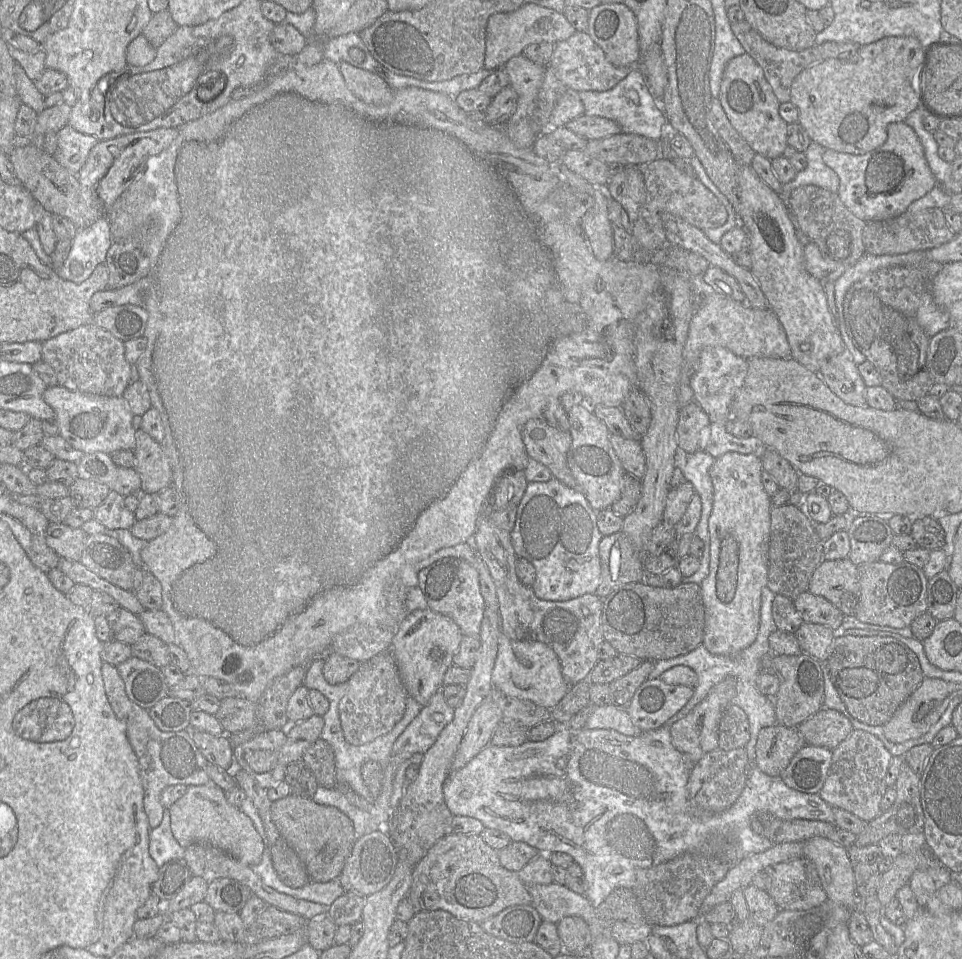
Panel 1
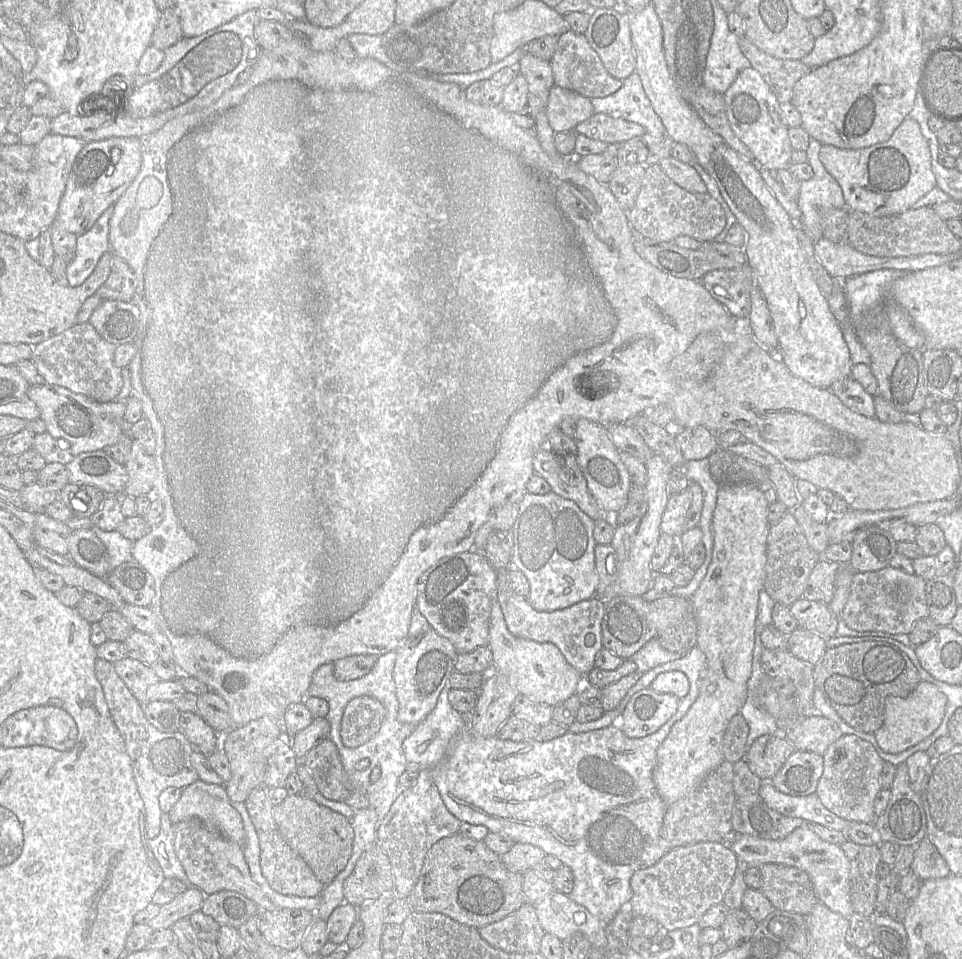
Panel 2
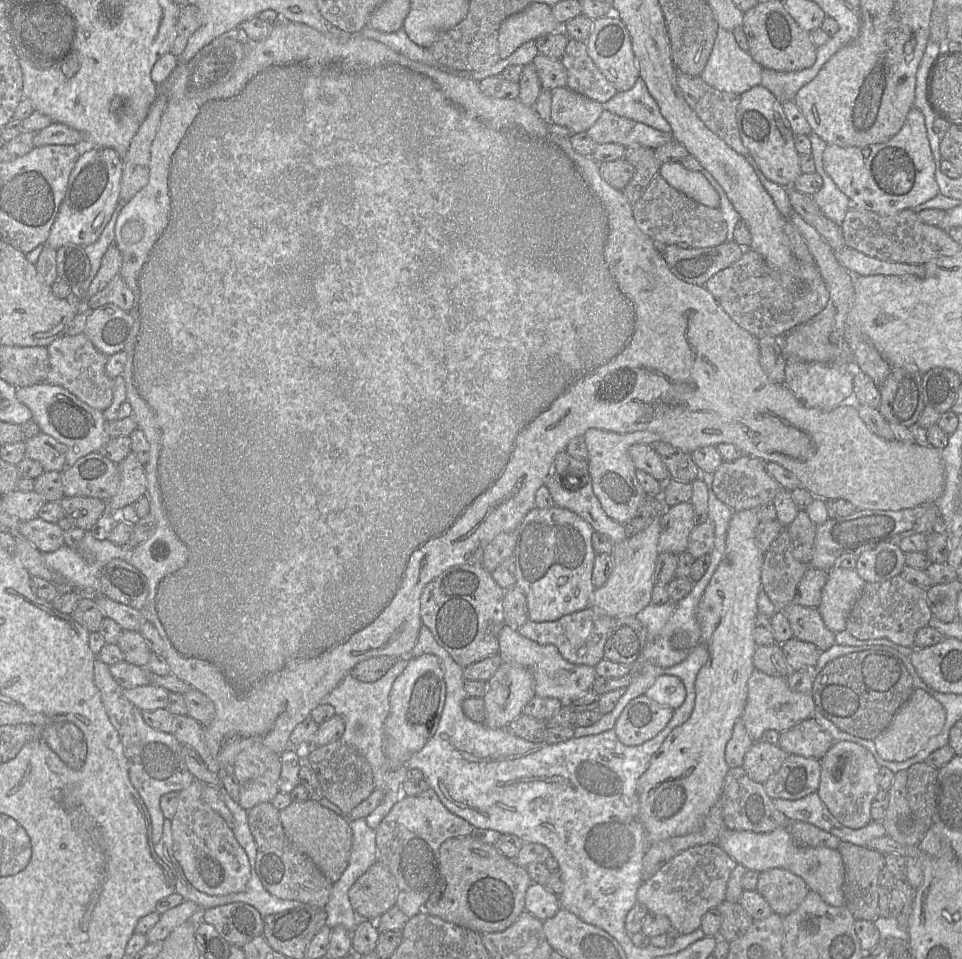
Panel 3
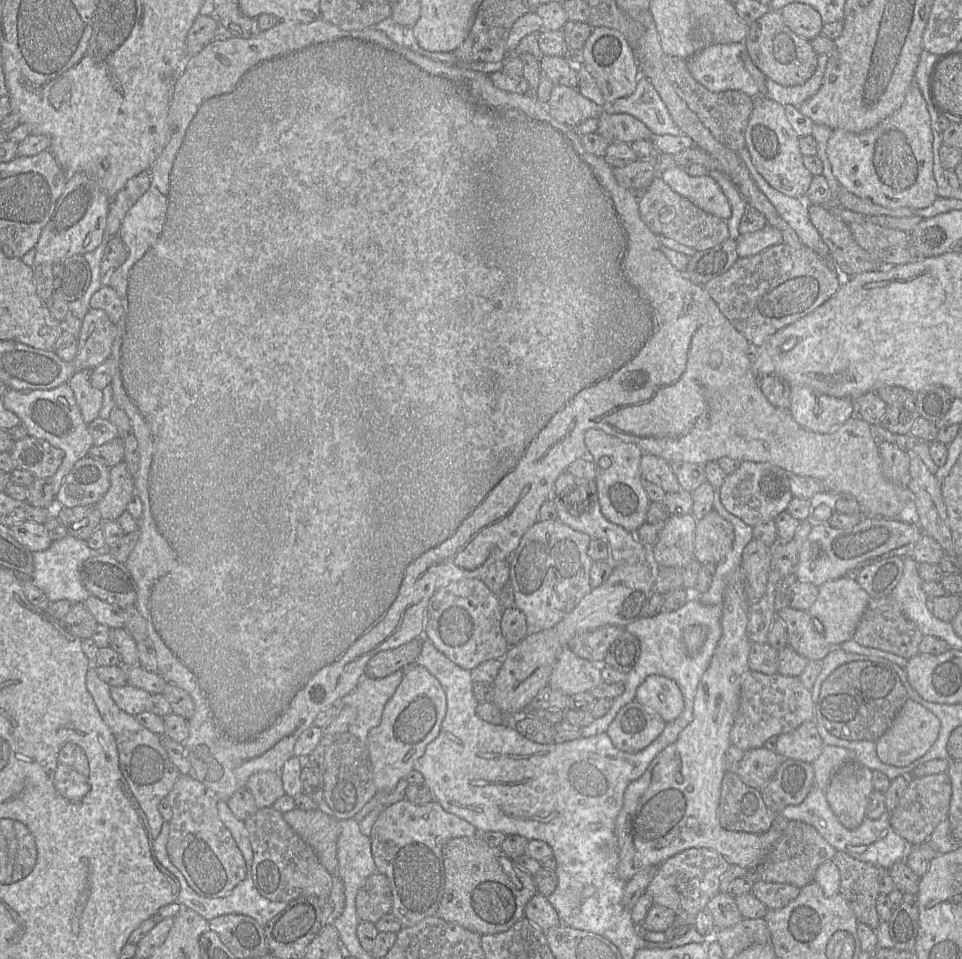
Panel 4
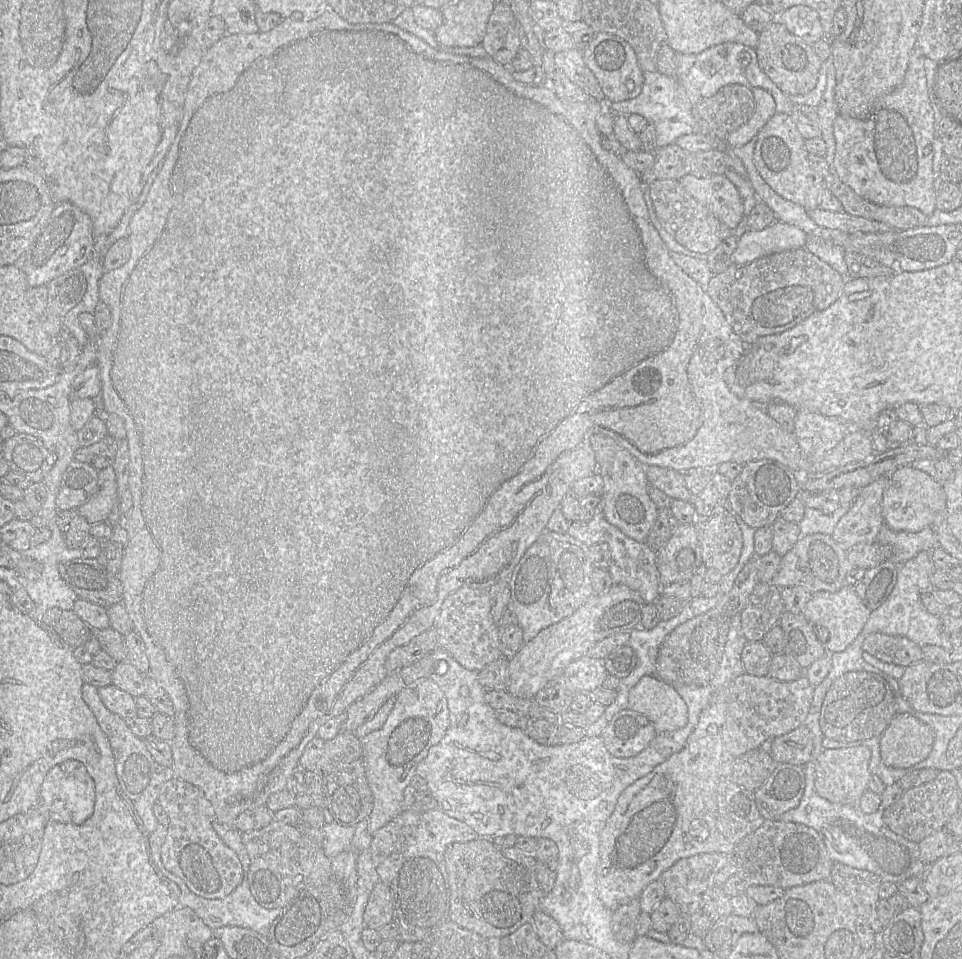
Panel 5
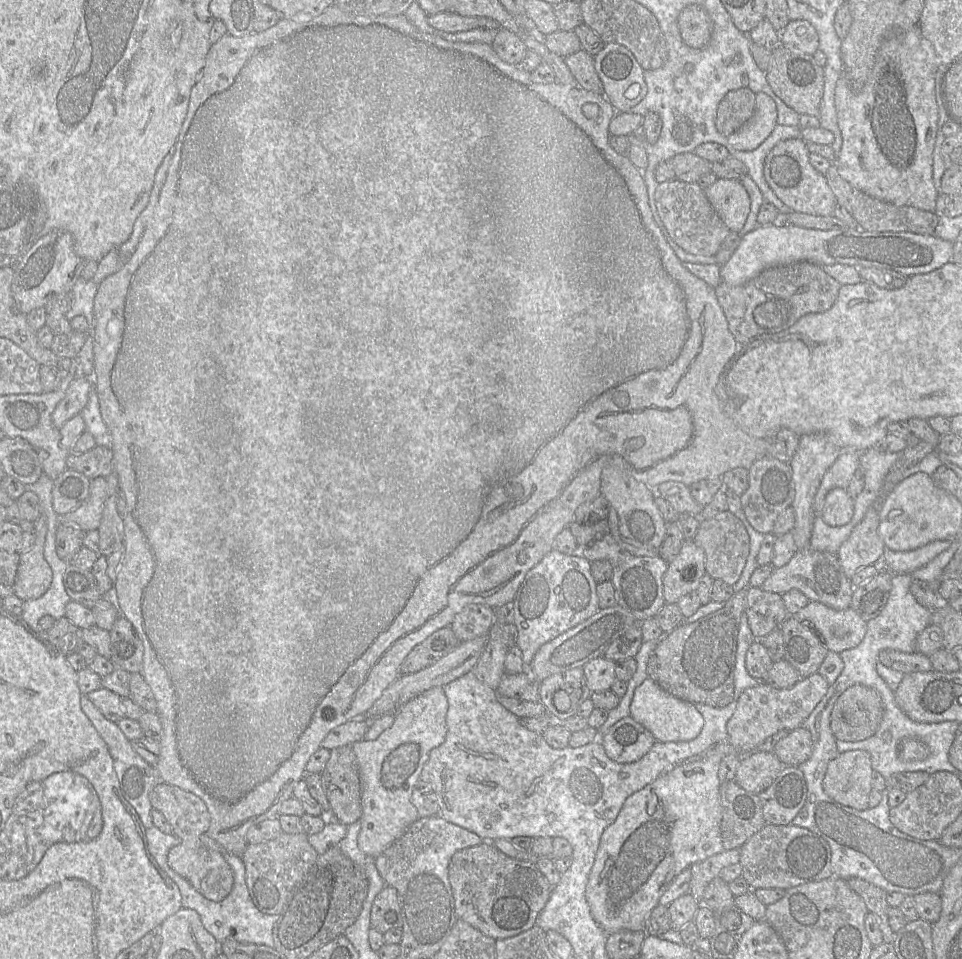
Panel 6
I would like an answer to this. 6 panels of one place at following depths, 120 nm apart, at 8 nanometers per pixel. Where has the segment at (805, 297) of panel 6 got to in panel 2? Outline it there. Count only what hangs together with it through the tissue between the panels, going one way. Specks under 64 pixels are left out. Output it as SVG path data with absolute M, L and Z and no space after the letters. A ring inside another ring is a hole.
M749 264L734 269L712 270L700 280L712 297L735 318L748 318L750 291L755 286Z

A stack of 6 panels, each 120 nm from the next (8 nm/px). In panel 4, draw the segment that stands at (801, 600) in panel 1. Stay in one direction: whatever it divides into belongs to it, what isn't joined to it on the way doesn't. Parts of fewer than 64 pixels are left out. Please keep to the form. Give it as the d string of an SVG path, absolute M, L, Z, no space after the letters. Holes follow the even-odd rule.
M779 606L777 617L786 627L787 645L809 662L821 662L832 650L825 636L814 629L808 611Z

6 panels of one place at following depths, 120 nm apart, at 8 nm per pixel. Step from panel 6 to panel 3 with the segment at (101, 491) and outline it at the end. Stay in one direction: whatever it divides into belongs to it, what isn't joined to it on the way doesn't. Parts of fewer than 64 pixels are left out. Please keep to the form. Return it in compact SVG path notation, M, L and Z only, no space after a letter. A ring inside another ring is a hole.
M131 451L120 464L119 486L116 494L107 502L108 511L115 513L127 505L132 505L141 496L146 495L147 481L145 466Z

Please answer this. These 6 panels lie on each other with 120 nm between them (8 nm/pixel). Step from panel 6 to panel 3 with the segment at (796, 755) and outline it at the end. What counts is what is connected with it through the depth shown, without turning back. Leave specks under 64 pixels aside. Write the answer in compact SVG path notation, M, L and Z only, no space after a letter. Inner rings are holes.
M814 717L807 718L794 727L781 732L778 746L788 755L798 755L821 760L834 739Z

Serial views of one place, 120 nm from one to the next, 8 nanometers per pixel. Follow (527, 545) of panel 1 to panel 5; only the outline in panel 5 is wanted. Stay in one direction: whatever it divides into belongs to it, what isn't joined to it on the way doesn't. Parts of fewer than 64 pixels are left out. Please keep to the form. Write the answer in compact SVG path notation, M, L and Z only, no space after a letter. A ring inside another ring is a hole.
M546 529L539 538L526 550L514 566L509 586L511 601L516 614L518 625L523 631L524 643L529 642L538 633L560 620L571 616L594 593L591 576L594 567L589 558L589 547L570 536Z

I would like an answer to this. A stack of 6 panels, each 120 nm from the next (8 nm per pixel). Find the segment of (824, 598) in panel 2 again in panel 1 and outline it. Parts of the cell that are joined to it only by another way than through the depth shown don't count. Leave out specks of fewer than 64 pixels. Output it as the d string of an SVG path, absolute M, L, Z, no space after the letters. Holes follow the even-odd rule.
M848 557L824 560L814 571L808 591L826 598L844 616L854 616L860 601L858 567Z

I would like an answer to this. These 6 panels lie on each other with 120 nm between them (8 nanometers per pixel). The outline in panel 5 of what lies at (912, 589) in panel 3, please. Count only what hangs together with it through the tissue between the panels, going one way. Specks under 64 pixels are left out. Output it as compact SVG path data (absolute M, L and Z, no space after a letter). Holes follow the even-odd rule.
M873 632L863 642L863 650L881 661L903 667L921 662L924 656L921 647L903 636Z

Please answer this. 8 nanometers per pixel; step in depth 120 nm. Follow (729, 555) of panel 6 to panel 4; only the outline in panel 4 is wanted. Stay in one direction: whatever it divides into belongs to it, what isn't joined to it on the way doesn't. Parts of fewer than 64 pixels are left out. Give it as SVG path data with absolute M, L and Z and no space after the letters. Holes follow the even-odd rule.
M712 509L696 523L694 534L695 558L701 563L717 565L732 549L734 527Z

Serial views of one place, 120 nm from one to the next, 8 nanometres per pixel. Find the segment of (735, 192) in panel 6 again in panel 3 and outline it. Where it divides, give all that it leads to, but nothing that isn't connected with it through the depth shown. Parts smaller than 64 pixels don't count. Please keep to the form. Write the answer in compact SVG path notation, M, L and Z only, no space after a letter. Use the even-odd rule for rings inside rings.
M663 163L659 173L676 190L696 202L719 208L720 197L706 177L699 171L687 170L681 163Z

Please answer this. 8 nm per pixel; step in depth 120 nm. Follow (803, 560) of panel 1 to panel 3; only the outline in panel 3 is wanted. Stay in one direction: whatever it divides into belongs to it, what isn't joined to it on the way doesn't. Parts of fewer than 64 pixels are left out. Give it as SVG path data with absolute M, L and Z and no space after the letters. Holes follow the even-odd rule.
M784 528L764 554L761 582L777 610L793 602L796 588L809 564L796 560L792 554L792 542Z

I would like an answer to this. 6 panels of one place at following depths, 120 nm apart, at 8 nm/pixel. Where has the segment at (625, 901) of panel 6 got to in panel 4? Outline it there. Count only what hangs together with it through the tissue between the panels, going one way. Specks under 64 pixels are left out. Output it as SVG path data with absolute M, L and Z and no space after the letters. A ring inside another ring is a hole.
M737 568L728 575L722 602L722 634L709 666L698 684L691 723L683 729L674 743L655 757L643 775L630 782L625 790L623 806L615 822L619 853L616 874L624 882L628 882L636 873L646 868L659 867L670 857L690 848L714 850L721 854L730 865L738 865L749 872L753 871L764 860L788 822L794 821L787 820L778 814L766 832L754 834L726 830L720 825L718 819L722 780L726 773L725 753L731 745L730 731L739 706L742 676L749 670L751 641L746 633L749 605L746 595L746 578L741 568Z

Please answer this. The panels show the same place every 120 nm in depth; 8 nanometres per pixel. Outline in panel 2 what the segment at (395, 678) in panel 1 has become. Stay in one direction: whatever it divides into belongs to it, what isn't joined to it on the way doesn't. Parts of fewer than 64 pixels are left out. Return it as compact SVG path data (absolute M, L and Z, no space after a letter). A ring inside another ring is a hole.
M358 696L346 705L340 726L341 740L347 748L357 748L373 738L385 718L385 708L371 696Z

